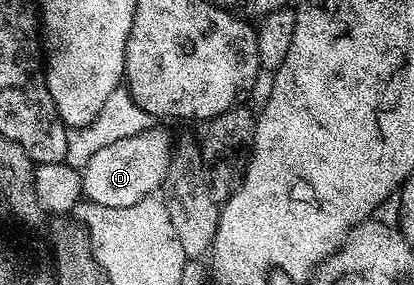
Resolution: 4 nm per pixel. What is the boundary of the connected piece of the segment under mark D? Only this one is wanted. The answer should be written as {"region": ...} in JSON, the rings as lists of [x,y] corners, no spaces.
{"region":[[[153,126],[138,136],[120,139],[92,154],[81,169],[82,194],[91,205],[99,208],[136,206],[144,197],[157,193],[172,172],[170,136],[159,126]]]}

